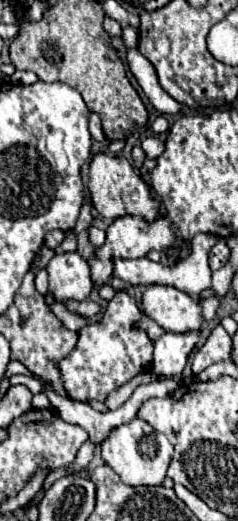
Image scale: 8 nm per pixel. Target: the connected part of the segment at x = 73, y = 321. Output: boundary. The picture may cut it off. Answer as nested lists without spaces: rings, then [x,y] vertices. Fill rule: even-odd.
[[[57,301],[51,303],[49,309],[51,309],[51,311],[57,315],[57,319],[59,319],[67,329],[71,329],[71,331],[79,331],[83,325],[87,325],[87,319],[85,319],[85,317],[67,311],[65,305],[61,305],[61,303],[57,303]]]

